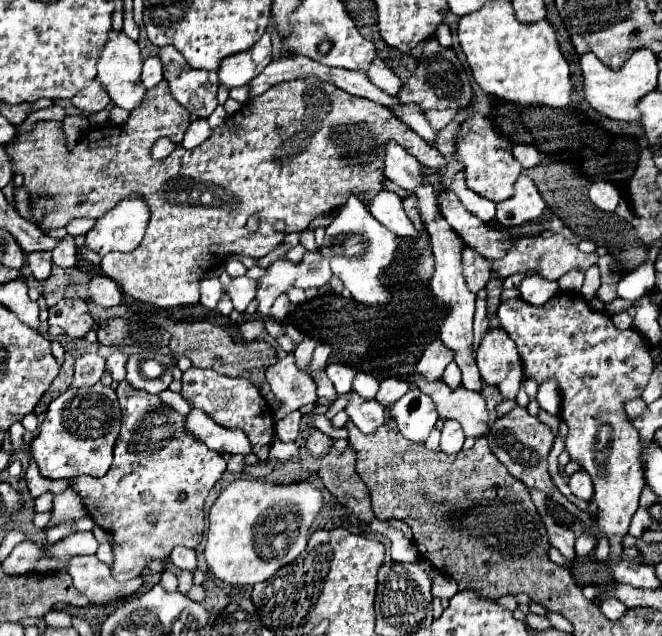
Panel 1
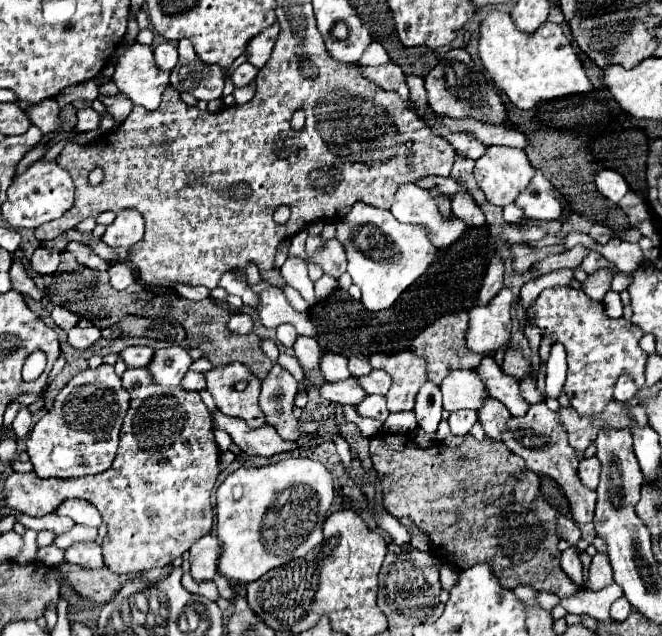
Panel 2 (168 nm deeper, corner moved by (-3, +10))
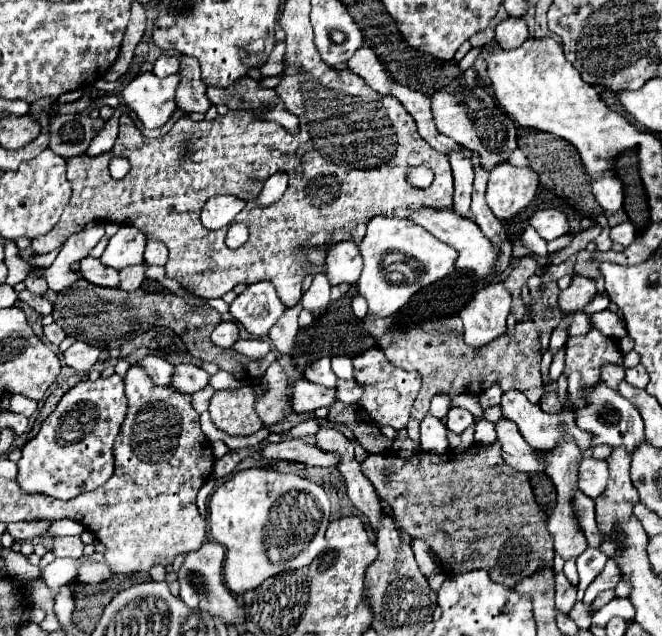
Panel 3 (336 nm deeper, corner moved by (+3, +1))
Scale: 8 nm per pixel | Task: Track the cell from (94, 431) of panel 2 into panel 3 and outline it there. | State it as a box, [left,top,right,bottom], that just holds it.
[15,375,127,501]

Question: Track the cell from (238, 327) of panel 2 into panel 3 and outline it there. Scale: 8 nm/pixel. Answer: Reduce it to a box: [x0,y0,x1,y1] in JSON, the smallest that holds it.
[211,321,239,349]

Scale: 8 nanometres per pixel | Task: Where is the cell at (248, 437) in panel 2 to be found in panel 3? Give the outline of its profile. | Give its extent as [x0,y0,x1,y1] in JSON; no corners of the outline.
[261,439,341,467]

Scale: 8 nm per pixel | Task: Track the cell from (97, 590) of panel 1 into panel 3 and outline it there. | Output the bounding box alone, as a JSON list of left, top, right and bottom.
[53,536,84,557]

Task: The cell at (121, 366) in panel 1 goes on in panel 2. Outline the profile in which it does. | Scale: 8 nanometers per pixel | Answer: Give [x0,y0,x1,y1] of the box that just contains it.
[121,346,153,368]

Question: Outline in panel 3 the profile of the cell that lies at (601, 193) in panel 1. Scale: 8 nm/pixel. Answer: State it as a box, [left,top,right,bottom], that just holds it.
[593,175,623,213]

